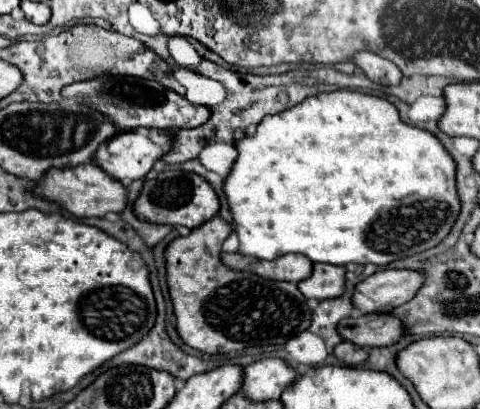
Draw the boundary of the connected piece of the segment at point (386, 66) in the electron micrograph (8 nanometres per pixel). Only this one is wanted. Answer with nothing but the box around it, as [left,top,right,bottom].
[352,51,402,85]

